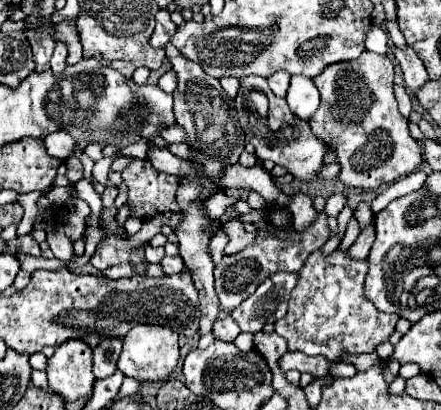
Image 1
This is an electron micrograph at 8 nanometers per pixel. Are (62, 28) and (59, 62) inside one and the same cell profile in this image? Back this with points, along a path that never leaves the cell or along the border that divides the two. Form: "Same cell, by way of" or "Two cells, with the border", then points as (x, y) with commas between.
Two cells, with the border (56, 41), (63, 41), (63, 43), (67, 44), (68, 65)

